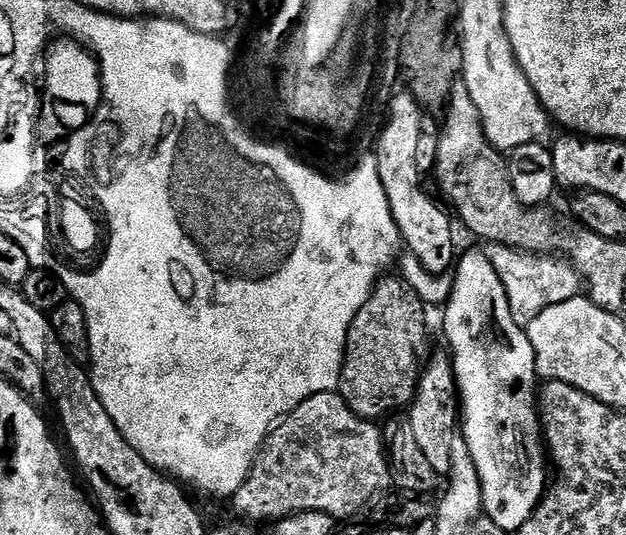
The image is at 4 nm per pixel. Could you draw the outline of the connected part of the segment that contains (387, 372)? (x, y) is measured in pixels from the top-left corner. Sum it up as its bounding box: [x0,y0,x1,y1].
[339,275,429,422]

